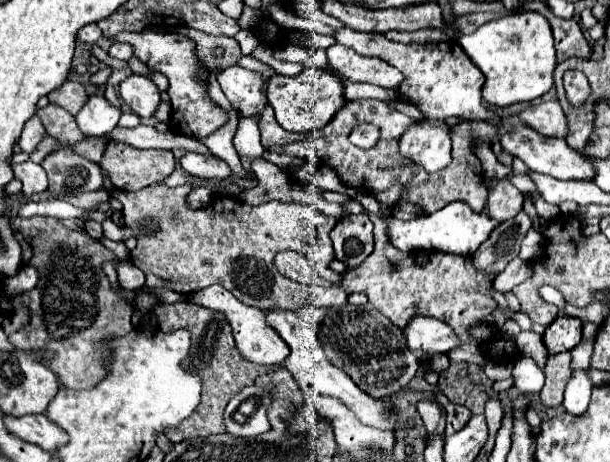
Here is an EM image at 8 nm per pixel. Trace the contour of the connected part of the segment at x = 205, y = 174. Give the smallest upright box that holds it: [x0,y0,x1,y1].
[179,152,231,178]

